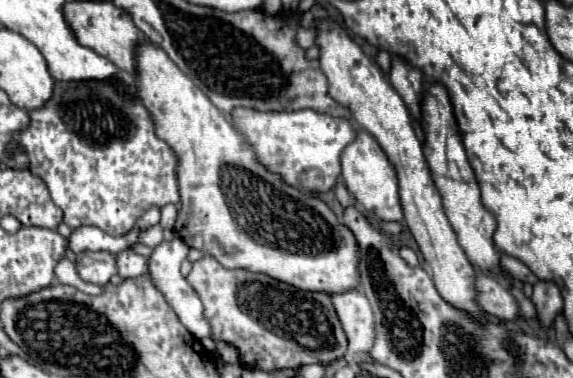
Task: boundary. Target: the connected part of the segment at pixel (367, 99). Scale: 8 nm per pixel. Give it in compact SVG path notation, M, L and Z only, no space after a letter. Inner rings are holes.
M323 21L319 23L319 37L317 45L321 47L319 63L321 71L329 79L329 93L333 99L337 99L341 105L349 107L353 113L353 119L359 129L371 133L389 161L393 163L397 177L399 177L399 195L401 195L401 205L405 213L405 223L409 231L413 233L419 251L425 257L425 263L429 265L437 291L441 297L451 303L457 309L463 309L471 313L477 321L485 321L485 315L481 307L475 301L475 269L467 261L463 249L457 243L455 231L451 229L443 207L441 207L441 197L437 189L433 187L427 163L423 159L421 143L413 133L409 111L405 111L405 103L397 91L393 91L391 83L383 77L379 65L371 61L361 47L343 31L337 23L333 21Z

